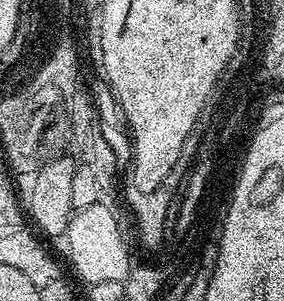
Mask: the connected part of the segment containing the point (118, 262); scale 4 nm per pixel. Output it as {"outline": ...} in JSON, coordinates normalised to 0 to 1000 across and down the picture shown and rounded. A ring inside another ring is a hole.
{"outline":[[[363,668],[331,674],[317,691],[289,691],[257,708],[232,801],[239,801],[239,857],[254,867],[264,920],[285,940],[320,944],[345,934],[437,937],[468,860],[437,821],[437,777],[423,767],[423,738],[387,688]]]}

